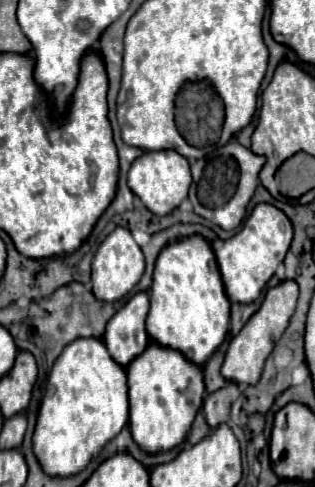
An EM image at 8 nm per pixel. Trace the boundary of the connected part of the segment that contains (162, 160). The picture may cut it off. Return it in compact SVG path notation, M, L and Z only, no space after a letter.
M173 149L147 151L133 161L133 165L129 169L129 185L131 185L131 191L145 203L145 207L149 211L153 211L155 215L167 215L183 199L187 199L187 191L191 185L189 163L183 155L179 155Z

